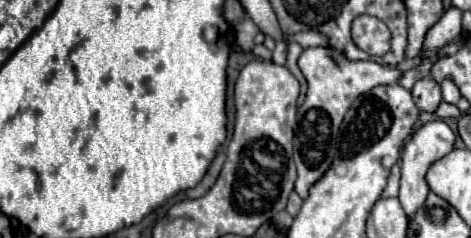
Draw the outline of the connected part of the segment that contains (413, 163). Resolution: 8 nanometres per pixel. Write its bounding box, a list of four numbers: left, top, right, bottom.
[399,121,455,217]

